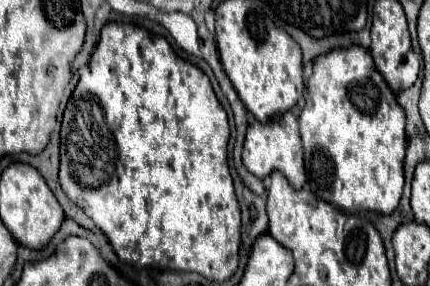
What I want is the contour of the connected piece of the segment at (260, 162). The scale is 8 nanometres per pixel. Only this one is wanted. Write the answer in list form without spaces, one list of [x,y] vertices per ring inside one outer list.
[[[283,112],[279,114],[279,118],[273,118],[267,124],[253,122],[245,136],[243,164],[257,178],[267,178],[273,170],[279,170],[289,180],[289,184],[299,190],[305,182],[305,168],[303,168],[303,144],[299,136],[297,116],[293,112]]]

